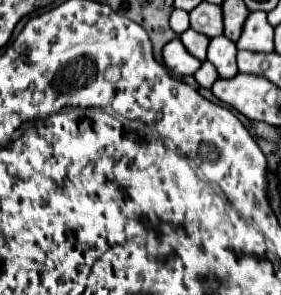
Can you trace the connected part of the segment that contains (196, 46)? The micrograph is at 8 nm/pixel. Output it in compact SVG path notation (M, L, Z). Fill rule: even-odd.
M186 30L184 34L180 34L180 40L192 56L196 56L202 62L206 60L206 50L208 50L208 44L210 44L208 36L204 36L200 32L194 32L194 30Z

